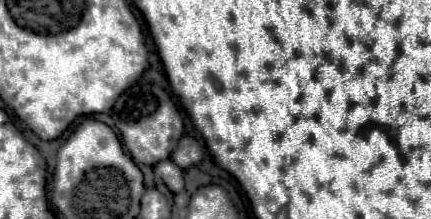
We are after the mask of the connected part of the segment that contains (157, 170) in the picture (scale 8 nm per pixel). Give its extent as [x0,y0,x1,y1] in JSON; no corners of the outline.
[154,160,184,192]

